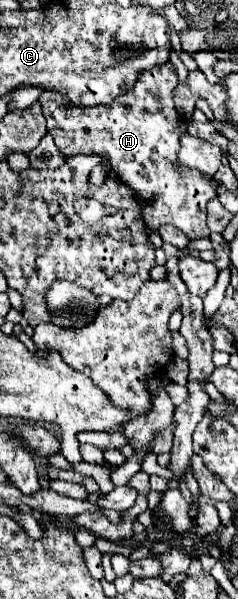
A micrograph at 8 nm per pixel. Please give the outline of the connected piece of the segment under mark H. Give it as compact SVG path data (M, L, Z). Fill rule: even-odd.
M166 62L140 72L136 86L112 104L92 108L72 106L56 90L44 92L40 96L40 104L48 120L48 132L64 158L96 152L110 160L118 178L132 188L134 198L142 198L138 204L148 232L156 232L164 224L172 224L184 230L190 240L208 238L206 204L216 196L216 184L210 176L200 174L198 170L178 166L176 154L180 150L180 136L188 132L188 126L172 102L172 90L176 86L176 68L172 62ZM108 108L114 108L118 122L108 124L108 120L100 122L100 118L96 118L98 112L106 114Z

